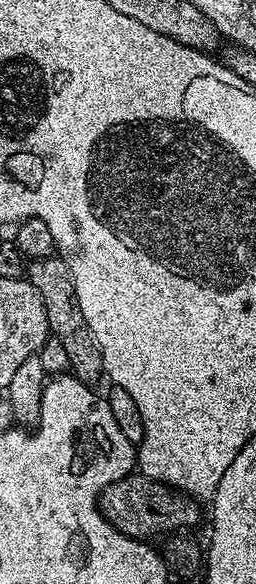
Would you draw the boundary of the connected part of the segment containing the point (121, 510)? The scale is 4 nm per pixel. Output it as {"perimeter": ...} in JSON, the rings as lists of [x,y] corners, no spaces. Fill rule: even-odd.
{"perimeter":[[[139,474],[123,476],[118,482],[109,484],[98,501],[98,507],[114,527],[135,540],[152,538],[148,536],[167,537],[181,530],[192,530],[200,520],[200,508],[195,499],[185,496],[183,492],[173,491],[156,480]]]}

